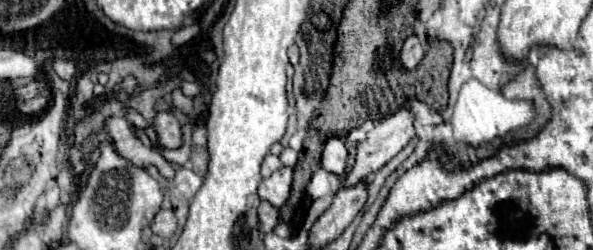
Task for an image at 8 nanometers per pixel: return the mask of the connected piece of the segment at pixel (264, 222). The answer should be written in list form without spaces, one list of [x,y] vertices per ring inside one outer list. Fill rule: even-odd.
[[[260,202],[260,206],[258,206],[260,232],[264,232],[264,234],[272,232],[272,230],[274,230],[274,226],[278,224],[278,216],[280,216],[278,208],[274,208],[274,206],[272,206],[272,204],[268,204],[268,202]]]

